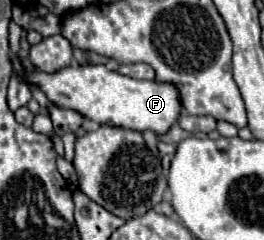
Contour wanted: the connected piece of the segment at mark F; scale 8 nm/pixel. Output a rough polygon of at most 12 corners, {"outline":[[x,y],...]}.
{"outline":[[104,65],[26,69],[58,107],[100,125],[166,135],[174,83]]}

